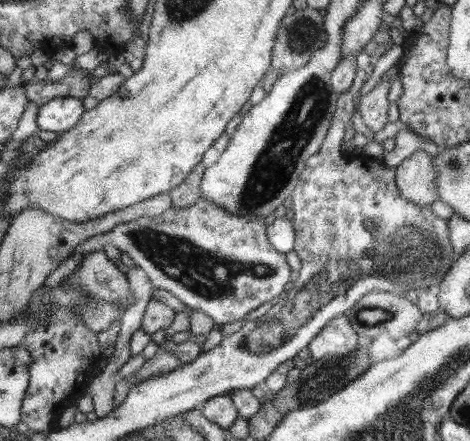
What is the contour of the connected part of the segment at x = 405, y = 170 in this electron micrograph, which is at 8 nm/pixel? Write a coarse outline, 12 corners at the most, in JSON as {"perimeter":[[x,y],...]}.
{"perimeter":[[431,157],[394,168],[399,191],[419,207],[439,199]]}

